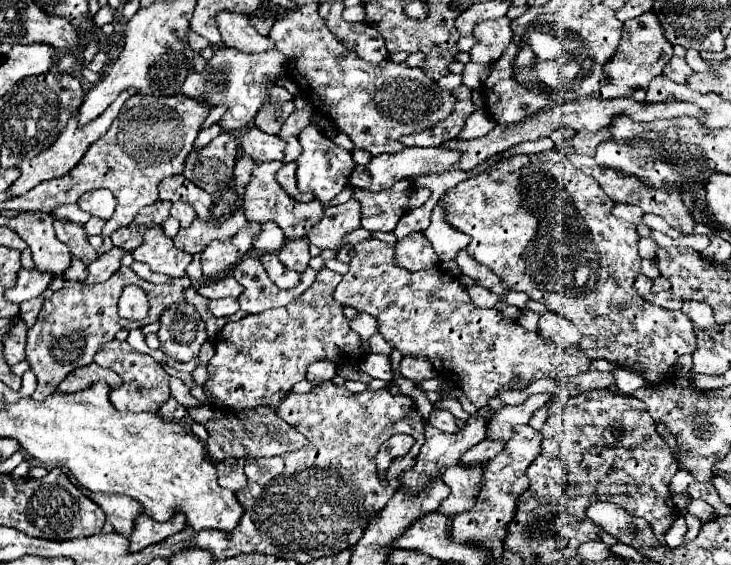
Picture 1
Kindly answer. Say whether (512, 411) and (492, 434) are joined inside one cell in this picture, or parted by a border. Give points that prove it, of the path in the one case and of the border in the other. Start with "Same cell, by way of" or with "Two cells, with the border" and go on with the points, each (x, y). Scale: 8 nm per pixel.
Same cell, by way of (500, 422)

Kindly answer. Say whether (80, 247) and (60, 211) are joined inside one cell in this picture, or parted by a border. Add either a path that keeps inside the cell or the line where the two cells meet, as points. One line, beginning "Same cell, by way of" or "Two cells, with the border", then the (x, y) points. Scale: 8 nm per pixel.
Two cells, with the border (54, 219), (68, 220), (74, 222), (75, 224), (83, 226)

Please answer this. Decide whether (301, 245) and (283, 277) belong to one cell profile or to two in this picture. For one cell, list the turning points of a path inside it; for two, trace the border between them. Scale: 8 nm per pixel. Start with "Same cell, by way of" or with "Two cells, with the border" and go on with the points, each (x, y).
Two cells, with the border (278, 253), (279, 260), (281, 260), (281, 262), (287, 268), (290, 268), (291, 270), (298, 272), (300, 275)

